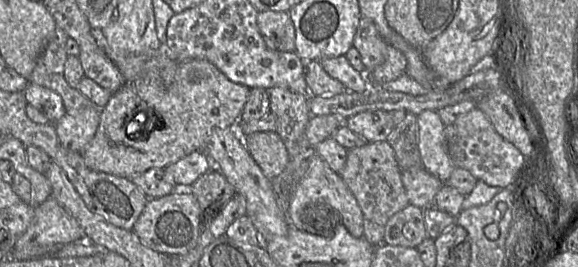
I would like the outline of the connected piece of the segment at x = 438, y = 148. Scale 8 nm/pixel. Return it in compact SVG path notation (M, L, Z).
M425 110L417 115L418 143L422 166L443 183L455 168L447 152L445 126L437 111Z

